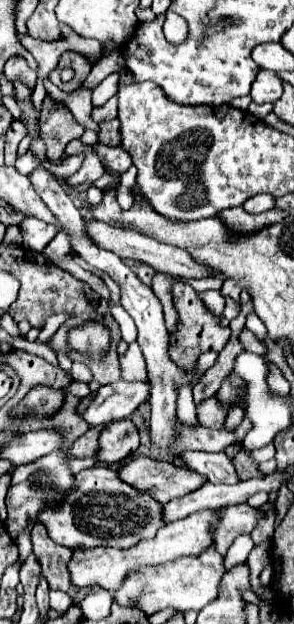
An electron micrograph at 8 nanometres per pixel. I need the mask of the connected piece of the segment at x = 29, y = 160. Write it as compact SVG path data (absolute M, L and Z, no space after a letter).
M26 150L18 160L16 160L16 170L20 172L20 174L24 174L24 176L28 176L34 168L38 168L38 166L42 166L42 168L50 168L50 162L48 160L40 160L36 154L32 154L30 150Z

